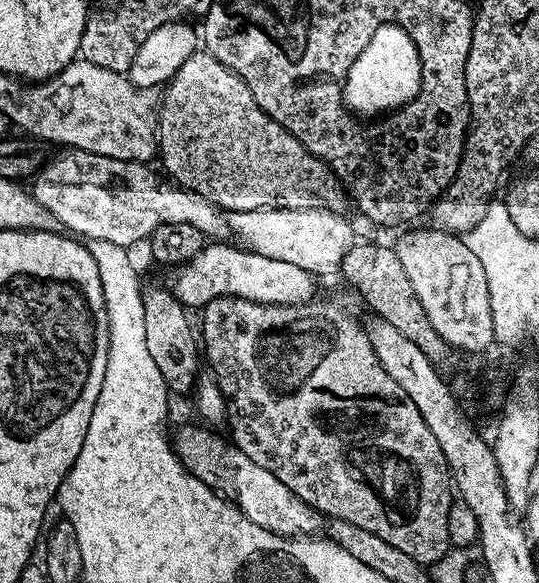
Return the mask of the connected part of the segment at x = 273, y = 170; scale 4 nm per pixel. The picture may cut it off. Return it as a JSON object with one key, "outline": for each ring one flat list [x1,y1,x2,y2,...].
{"outline":[[197,51,193,55,189,55,189,59,185,59,185,63,181,63,181,67,172,75,171,80,166,82,163,91,163,97,161,93,161,104,157,109,157,157,158,160,163,160,164,170,162,169,162,172,174,184,189,190,191,193,201,195,205,200,211,201,214,205,218,205,224,211,253,211,254,209,328,209,334,213,346,214,348,212,348,190,345,188,344,183,335,176,334,171,321,158,314,157,301,142,293,139,293,135,289,135,289,131,285,131,281,127,281,123,277,123,269,115,265,115,265,111,261,111,261,107,257,107,257,99,253,99,253,95,245,82,232,69,222,65,212,53]]}

